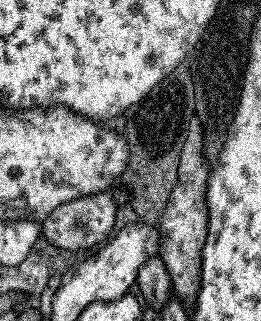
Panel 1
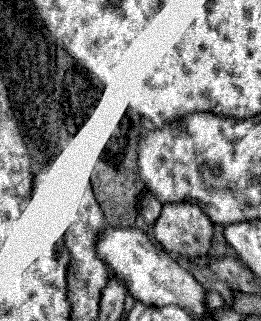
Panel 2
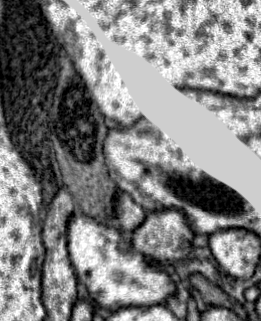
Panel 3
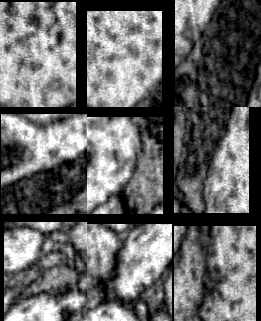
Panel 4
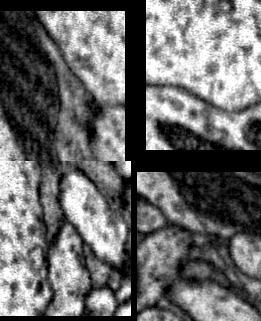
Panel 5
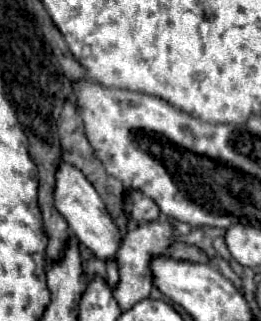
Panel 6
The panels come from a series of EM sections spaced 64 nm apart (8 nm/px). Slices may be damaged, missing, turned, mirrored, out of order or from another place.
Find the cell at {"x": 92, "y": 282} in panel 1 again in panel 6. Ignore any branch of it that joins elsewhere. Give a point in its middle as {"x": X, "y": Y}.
{"x": 75, "y": 199}

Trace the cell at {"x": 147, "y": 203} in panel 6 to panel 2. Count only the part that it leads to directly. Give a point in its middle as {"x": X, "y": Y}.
{"x": 150, "y": 210}

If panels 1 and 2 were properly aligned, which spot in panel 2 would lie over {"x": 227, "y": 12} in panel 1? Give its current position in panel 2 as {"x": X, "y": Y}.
{"x": 19, "y": 0}

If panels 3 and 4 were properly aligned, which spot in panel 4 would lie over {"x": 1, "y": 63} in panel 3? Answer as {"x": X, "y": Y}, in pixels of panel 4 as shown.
{"x": 255, "y": 59}

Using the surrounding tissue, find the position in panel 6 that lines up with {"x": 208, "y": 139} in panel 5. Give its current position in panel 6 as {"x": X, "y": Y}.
{"x": 193, "y": 150}

